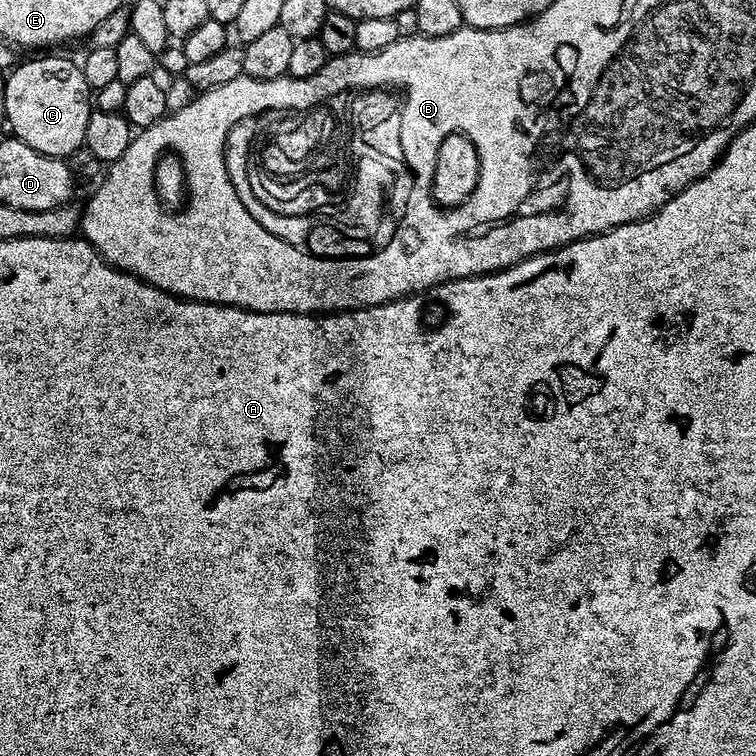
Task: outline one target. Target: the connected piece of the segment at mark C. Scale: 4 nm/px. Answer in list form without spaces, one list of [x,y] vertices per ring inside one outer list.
[[[52,54],[41,55],[44,56],[41,60],[17,63],[7,73],[8,81],[3,81],[2,84],[6,90],[6,124],[7,127],[12,127],[11,135],[26,142],[26,146],[38,150],[44,156],[67,158],[84,147],[86,122],[90,122],[94,111],[94,96],[77,61],[67,60],[64,56],[48,55]]]

